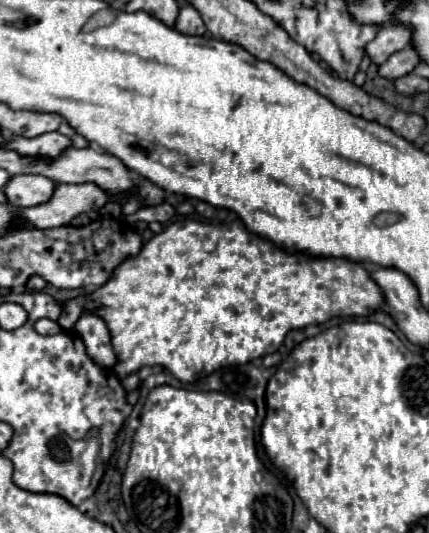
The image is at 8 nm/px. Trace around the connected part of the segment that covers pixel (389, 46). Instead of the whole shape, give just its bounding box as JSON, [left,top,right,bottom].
[365,22,411,64]

